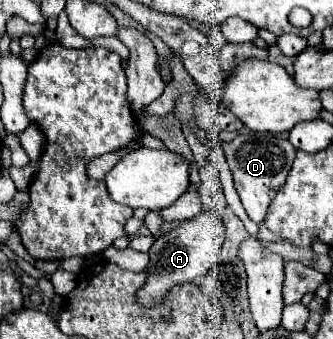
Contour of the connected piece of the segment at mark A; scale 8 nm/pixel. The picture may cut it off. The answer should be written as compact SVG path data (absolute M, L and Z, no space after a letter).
M203 207L203 211L187 221L183 221L181 225L177 225L175 229L163 233L155 245L149 249L149 257L151 263L147 267L147 283L143 289L139 289L139 305L149 307L149 305L157 305L163 301L163 297L167 295L167 291L179 283L195 283L199 281L203 275L207 275L207 271L216 265L219 261L221 253L221 243L225 239L225 219L219 211L215 209L207 209Z

